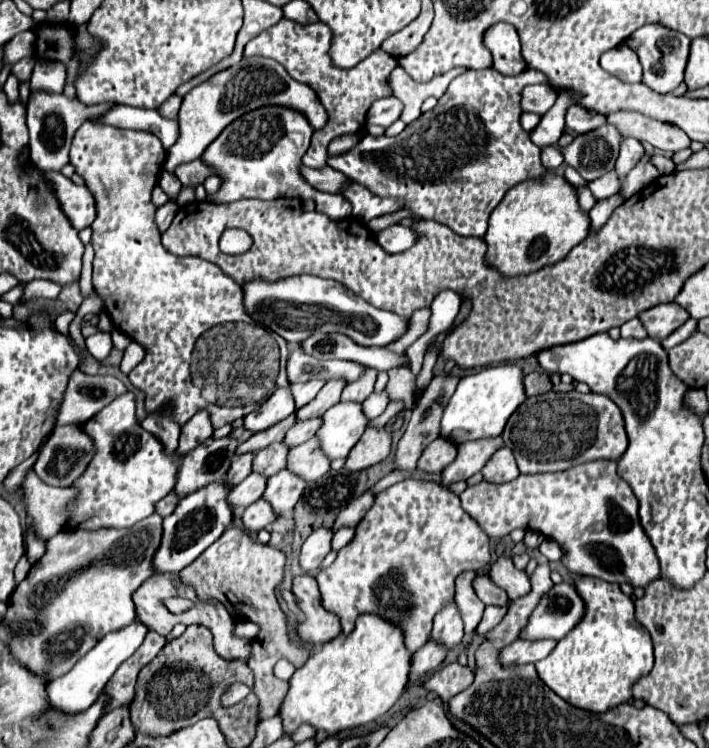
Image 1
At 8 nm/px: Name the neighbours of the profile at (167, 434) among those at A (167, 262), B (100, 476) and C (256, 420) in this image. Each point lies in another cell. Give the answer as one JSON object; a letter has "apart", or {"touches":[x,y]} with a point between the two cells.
{"A":{"touches":[174,419]},"B":{"touches":[156,438]},"C":"apart"}

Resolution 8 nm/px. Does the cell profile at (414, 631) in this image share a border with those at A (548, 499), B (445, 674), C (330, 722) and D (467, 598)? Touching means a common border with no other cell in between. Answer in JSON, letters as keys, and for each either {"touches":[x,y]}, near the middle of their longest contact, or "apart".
{"A":{"touches":[474,519]},"B":"apart","C":{"touches":[385,619]},"D":{"touches":[456,579]}}

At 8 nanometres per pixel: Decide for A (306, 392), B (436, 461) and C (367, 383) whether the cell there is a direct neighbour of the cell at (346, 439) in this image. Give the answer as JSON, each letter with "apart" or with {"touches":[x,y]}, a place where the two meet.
{"A":"apart","B":"apart","C":{"touches":[351,400]}}

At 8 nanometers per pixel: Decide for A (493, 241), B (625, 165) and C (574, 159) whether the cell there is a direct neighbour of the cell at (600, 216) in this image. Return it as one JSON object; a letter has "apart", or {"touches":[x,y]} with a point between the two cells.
{"A":{"touches":[590,221]},"B":"apart","C":"apart"}

